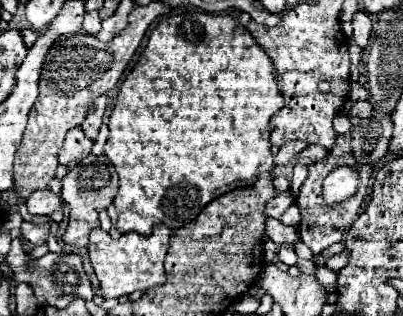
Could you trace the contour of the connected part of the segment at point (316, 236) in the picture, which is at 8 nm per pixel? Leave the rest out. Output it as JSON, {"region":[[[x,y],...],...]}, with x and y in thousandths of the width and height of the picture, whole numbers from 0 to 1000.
{"region":[[[893,592],[888,611],[878,611],[868,630],[864,630],[864,649],[809,649],[804,630],[784,611],[739,611],[739,655],[744,655],[744,674],[749,674],[749,699],[744,699],[744,756],[749,769],[764,775],[764,788],[779,801],[779,807],[794,807],[804,788],[814,788],[819,775],[829,769],[844,769],[854,737],[868,725],[868,712],[878,706],[883,680],[888,680],[888,661],[898,655],[898,636],[908,623],[908,598],[913,592]]]}

